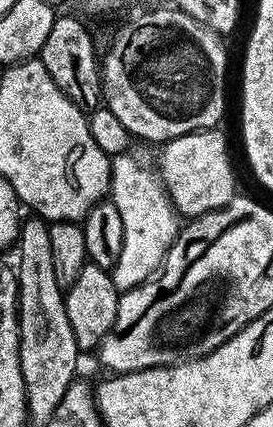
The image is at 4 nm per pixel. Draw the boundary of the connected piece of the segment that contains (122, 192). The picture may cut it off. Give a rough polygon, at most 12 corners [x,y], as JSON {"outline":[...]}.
{"outline":[[112,159],[109,194],[123,220],[111,273],[124,292],[160,271],[179,215],[158,171]]}

